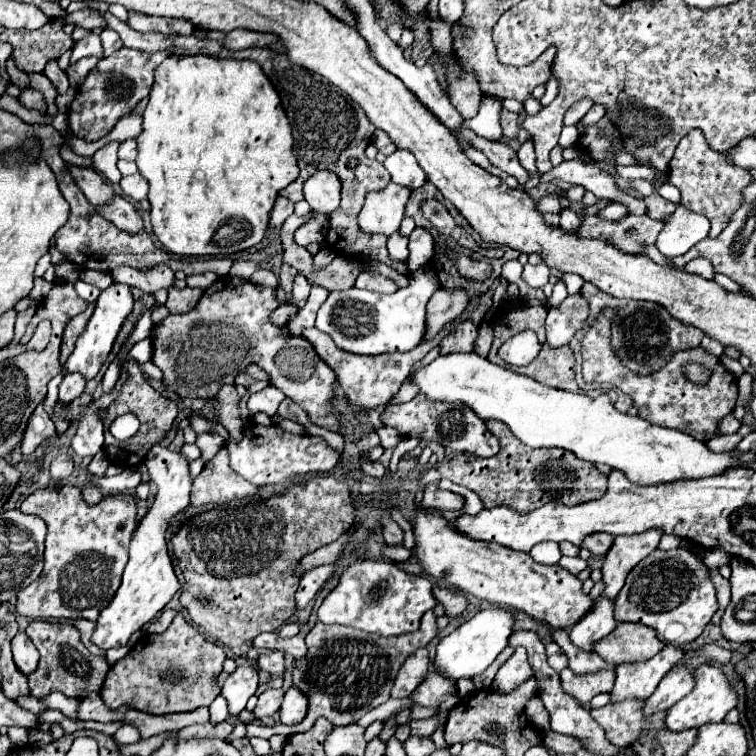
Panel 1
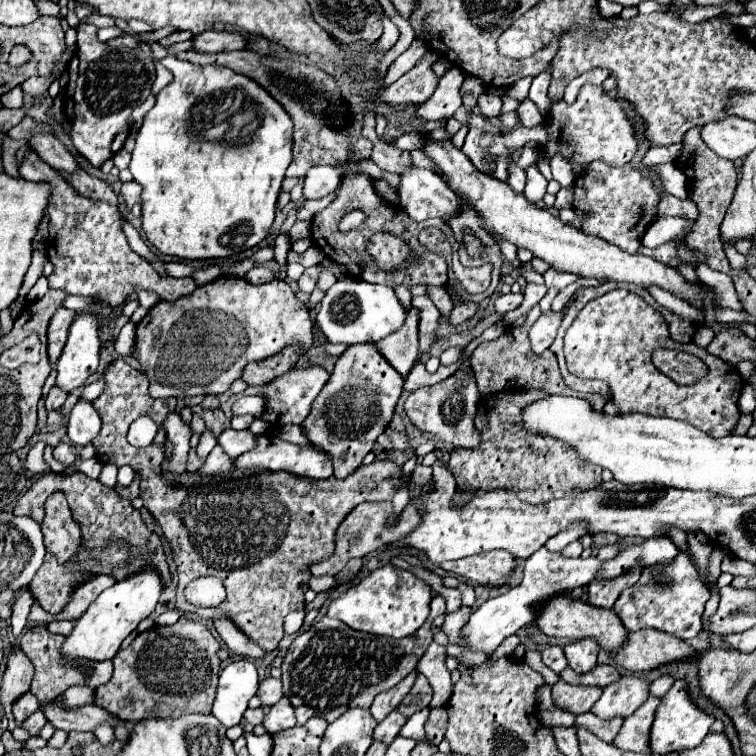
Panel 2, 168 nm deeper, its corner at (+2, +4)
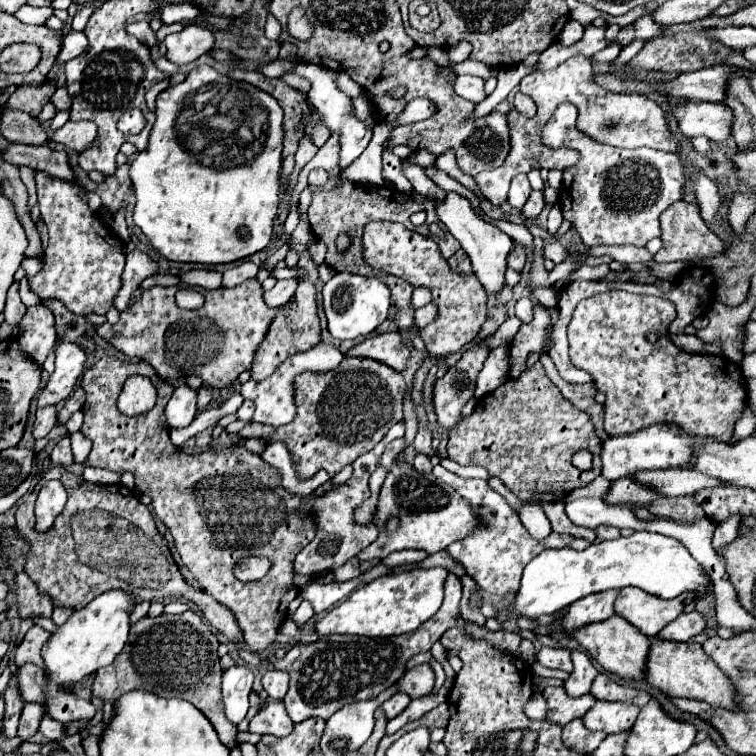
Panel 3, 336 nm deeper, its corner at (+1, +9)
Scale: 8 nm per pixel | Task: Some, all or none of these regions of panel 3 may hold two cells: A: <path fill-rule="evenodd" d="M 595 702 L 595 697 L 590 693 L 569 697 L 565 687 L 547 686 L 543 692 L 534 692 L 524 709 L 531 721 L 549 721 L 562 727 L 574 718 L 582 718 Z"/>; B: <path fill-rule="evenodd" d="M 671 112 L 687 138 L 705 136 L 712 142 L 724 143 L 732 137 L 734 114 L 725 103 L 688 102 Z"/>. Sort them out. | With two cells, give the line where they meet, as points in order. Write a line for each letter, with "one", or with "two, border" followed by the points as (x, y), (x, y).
A: two, border (542, 692), (546, 702), (547, 720)
B: one

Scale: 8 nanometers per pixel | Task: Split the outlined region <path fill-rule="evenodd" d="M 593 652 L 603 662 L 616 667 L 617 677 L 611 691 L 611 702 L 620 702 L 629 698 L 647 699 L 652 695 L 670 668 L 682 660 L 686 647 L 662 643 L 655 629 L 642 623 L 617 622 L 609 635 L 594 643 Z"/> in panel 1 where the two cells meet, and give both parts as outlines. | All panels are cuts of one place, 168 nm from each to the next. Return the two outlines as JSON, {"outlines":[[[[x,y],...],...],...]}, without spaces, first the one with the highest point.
{"outlines":[[[[617,622],[609,635],[594,643],[593,652],[596,652],[603,662],[616,667],[621,663],[646,661],[662,650],[664,645],[658,639],[655,629],[647,625]]],[[[666,643],[662,650],[646,661],[616,666],[617,677],[611,691],[611,702],[629,698],[647,699],[670,668],[682,660],[685,652],[686,647]]]]}

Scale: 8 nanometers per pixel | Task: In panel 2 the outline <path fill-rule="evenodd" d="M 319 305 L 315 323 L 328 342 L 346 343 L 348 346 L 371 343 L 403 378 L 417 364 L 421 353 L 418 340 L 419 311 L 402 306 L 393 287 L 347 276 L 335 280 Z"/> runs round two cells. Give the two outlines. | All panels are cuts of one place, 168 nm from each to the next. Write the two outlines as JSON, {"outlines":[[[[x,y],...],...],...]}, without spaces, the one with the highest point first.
{"outlines":[[[[352,276],[336,279],[332,287],[325,292],[323,299],[319,301],[319,305],[320,311],[315,323],[323,331],[324,338],[330,343],[346,343],[348,346],[377,343],[380,339],[400,329],[407,316],[407,309],[400,304],[393,287],[367,283]]],[[[416,308],[407,309],[405,322],[391,335],[380,339],[373,345],[383,355],[384,359],[406,378],[419,359],[418,340],[419,311]]]]}

